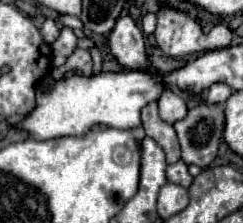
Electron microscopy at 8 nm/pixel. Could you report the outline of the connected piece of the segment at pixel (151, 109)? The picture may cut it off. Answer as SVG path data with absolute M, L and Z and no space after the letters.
M150 103L142 109L142 125L146 129L146 135L152 137L164 149L166 161L176 163L180 159L178 137L176 137L174 127L158 117L158 105L156 103Z

